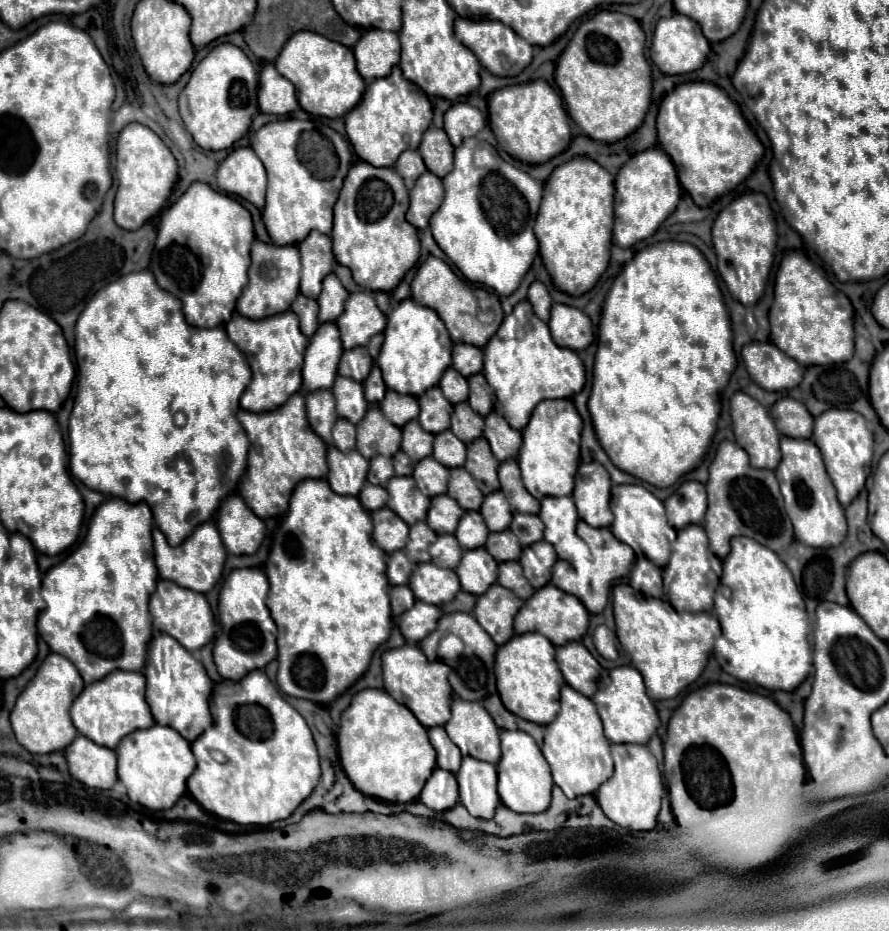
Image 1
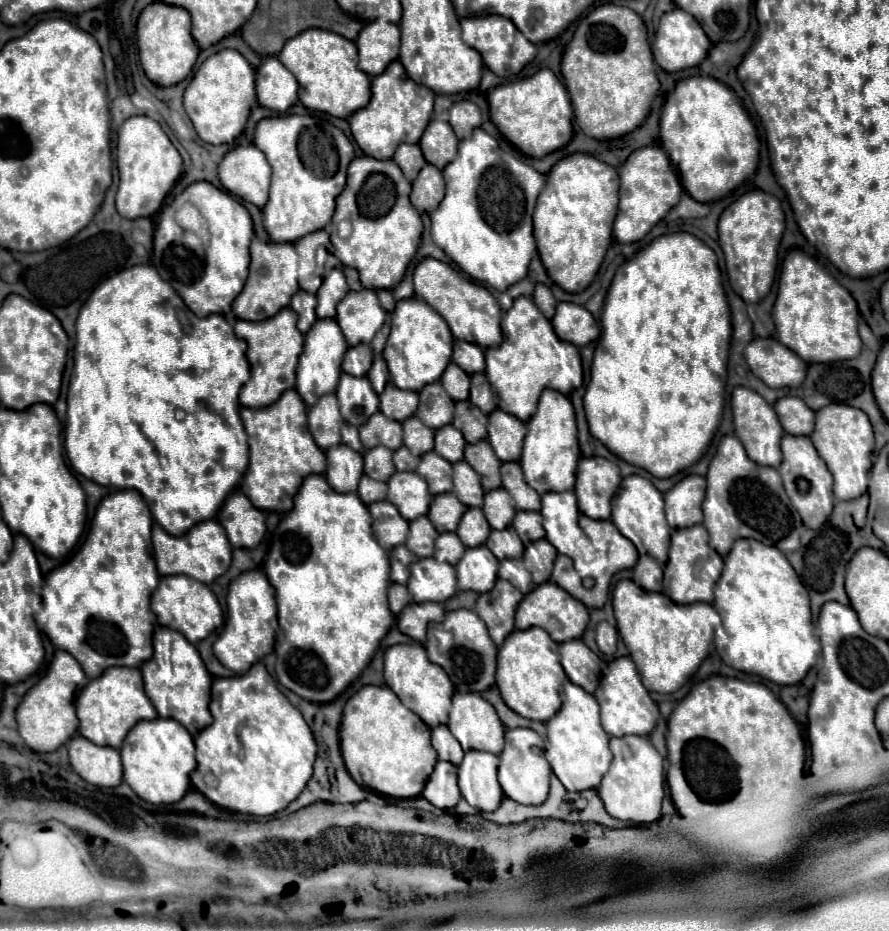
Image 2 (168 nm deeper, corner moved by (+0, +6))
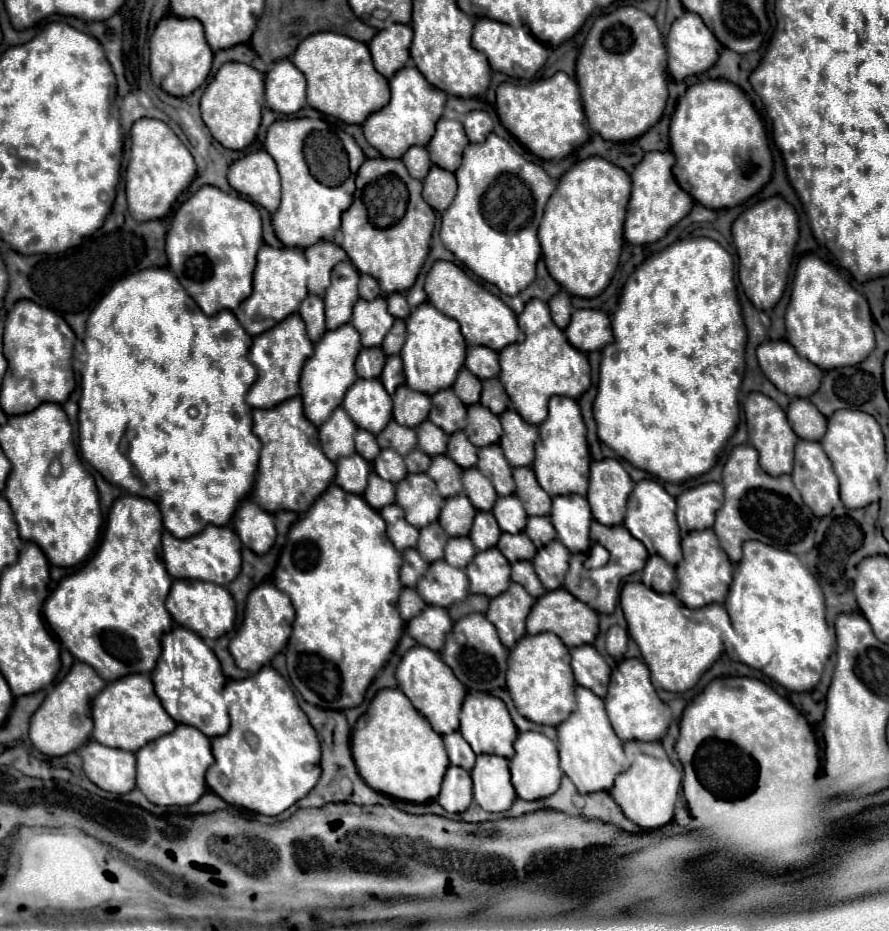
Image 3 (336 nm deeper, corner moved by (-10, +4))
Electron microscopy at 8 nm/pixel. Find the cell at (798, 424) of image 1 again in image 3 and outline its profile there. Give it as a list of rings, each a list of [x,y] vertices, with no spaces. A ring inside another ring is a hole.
[[[795,398],[787,408],[787,420],[799,438],[821,440],[827,430],[827,418],[807,400]]]

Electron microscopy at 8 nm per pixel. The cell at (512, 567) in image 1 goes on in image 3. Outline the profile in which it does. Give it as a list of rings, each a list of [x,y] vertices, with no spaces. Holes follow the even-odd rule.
[[[521,560],[521,562],[515,562],[511,566],[511,580],[513,582],[519,582],[521,586],[525,586],[525,590],[533,596],[533,598],[539,598],[545,594],[545,588],[543,584],[539,582],[535,570],[533,570],[533,564],[529,560]]]

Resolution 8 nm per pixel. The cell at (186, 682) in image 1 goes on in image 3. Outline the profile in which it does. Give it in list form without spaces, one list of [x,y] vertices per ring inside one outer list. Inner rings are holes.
[[[175,626],[171,632],[167,632],[161,644],[163,652],[155,670],[151,672],[151,678],[155,684],[155,694],[159,696],[167,714],[175,722],[195,726],[209,738],[225,734],[229,730],[229,714],[223,706],[221,690],[227,678],[223,676],[221,664],[213,650],[203,642],[201,636],[183,626]]]

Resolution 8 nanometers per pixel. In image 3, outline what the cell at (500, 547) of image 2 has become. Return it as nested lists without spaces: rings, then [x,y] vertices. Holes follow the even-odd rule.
[[[503,532],[499,542],[497,542],[497,548],[501,550],[501,554],[511,564],[519,562],[519,560],[533,560],[533,556],[537,552],[533,542],[527,538],[525,532],[519,532],[519,534],[507,534],[507,532]]]

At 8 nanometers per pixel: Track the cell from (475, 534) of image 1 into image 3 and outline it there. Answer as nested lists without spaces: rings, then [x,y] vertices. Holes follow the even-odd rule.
[[[477,512],[473,528],[471,528],[471,534],[469,534],[469,538],[475,544],[475,548],[477,550],[493,548],[499,542],[499,536],[501,536],[501,528],[495,522],[493,514],[491,512]]]

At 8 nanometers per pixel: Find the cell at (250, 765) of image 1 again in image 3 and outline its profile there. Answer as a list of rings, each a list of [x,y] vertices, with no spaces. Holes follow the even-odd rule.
[[[265,666],[263,670],[259,670],[257,674],[245,678],[245,680],[227,682],[227,686],[223,690],[223,700],[229,710],[231,728],[227,730],[227,734],[211,740],[215,762],[207,770],[207,776],[205,776],[207,786],[217,796],[221,796],[225,802],[229,802],[233,806],[241,806],[241,808],[247,808],[247,810],[253,810],[253,812],[259,812],[265,816],[277,816],[277,814],[285,812],[297,800],[305,798],[321,776],[321,766],[319,766],[321,746],[319,746],[313,726],[309,724],[309,718],[299,708],[297,698],[293,694],[293,690],[289,688],[289,684],[285,682],[285,678],[273,666]],[[247,734],[253,734],[257,738],[257,748],[253,748],[247,742]],[[219,774],[229,776],[231,790],[227,790],[227,786],[223,786],[217,780]]]

